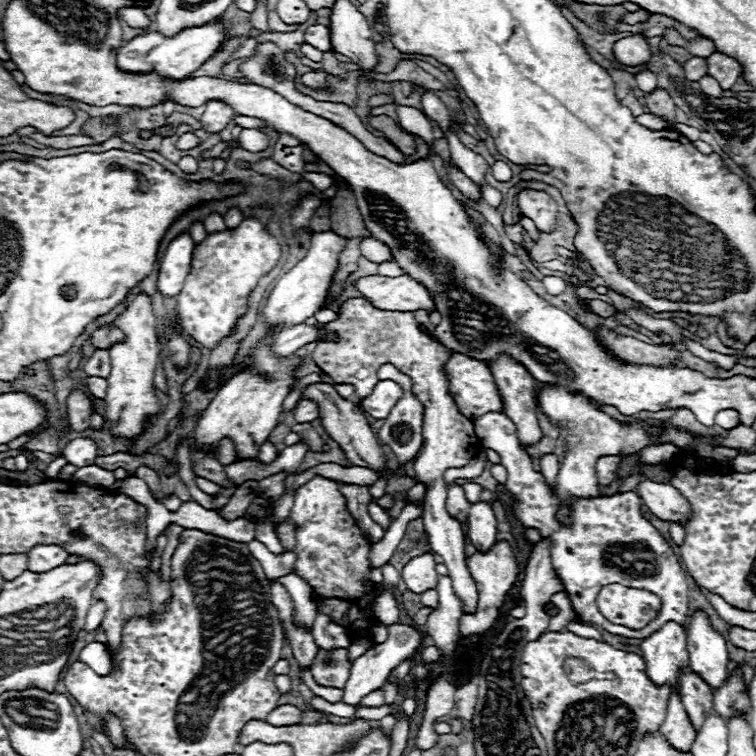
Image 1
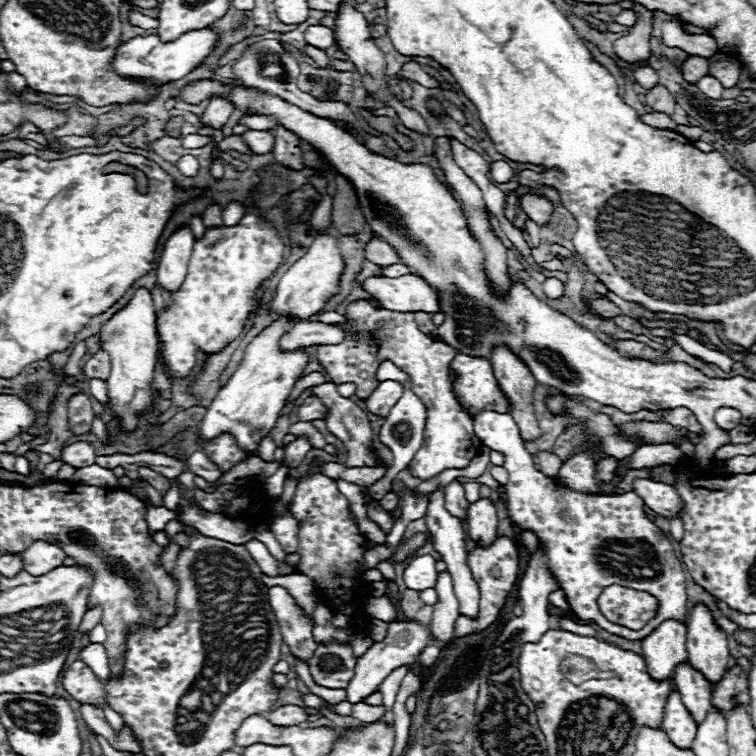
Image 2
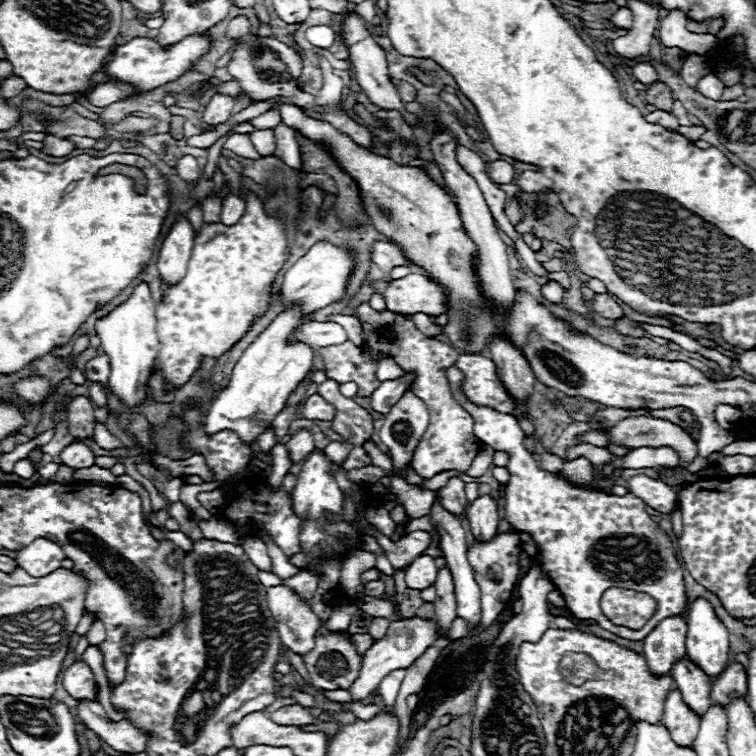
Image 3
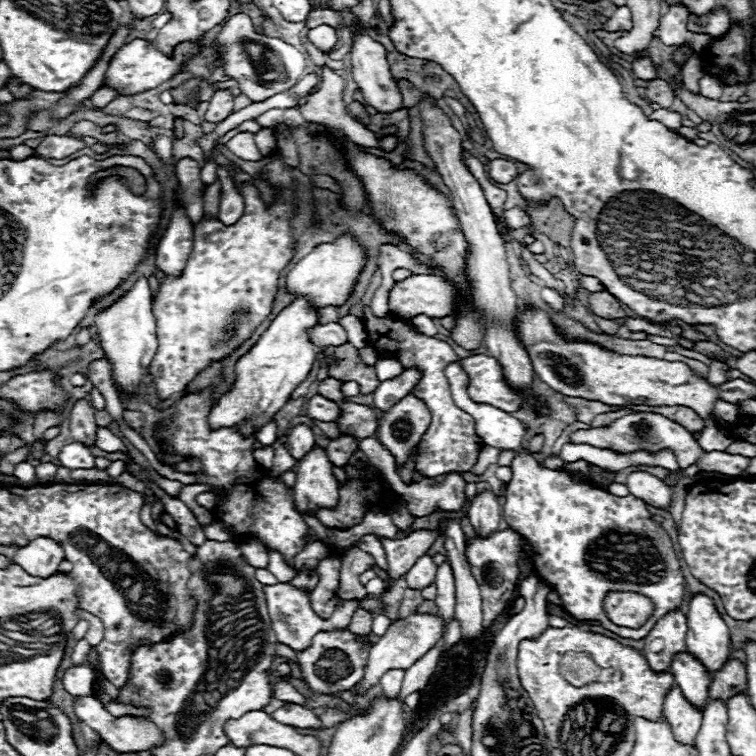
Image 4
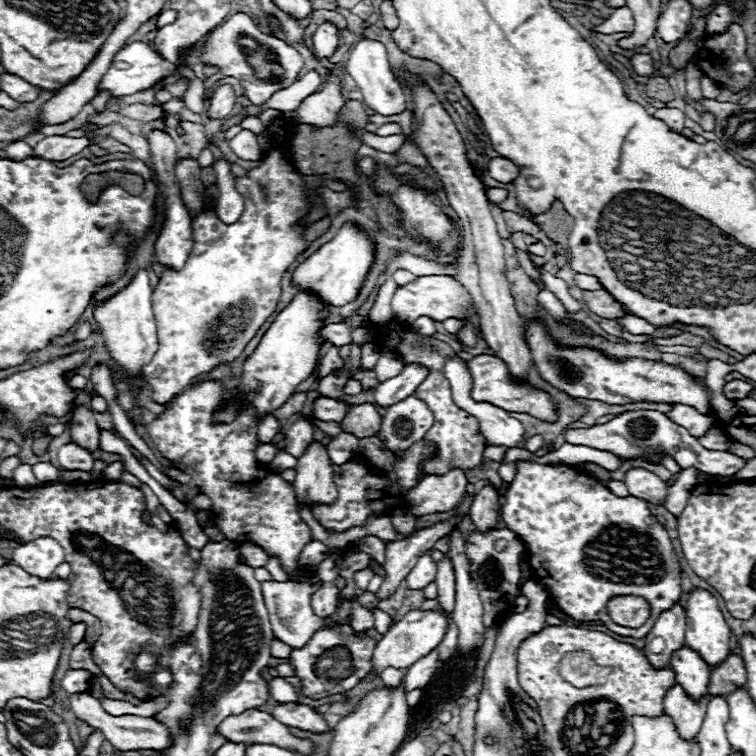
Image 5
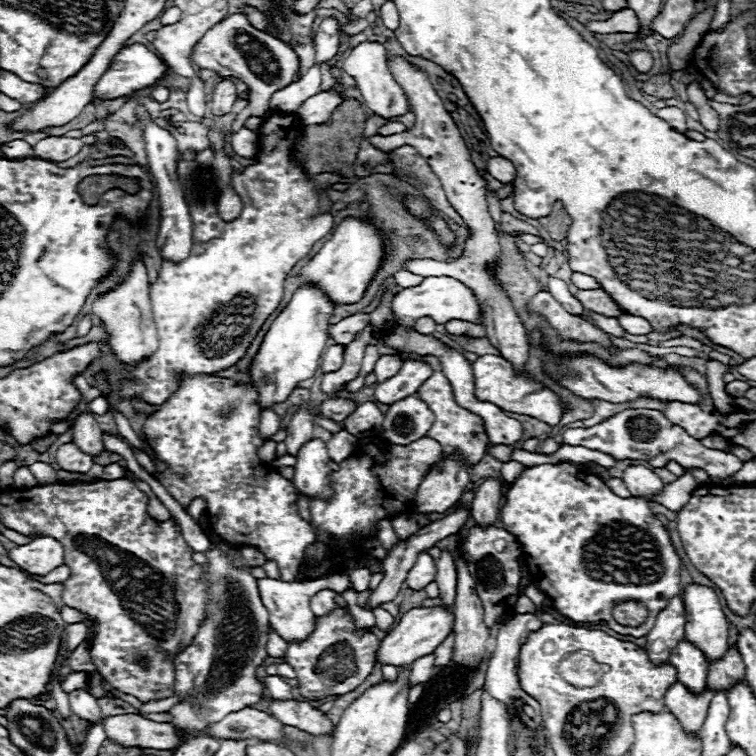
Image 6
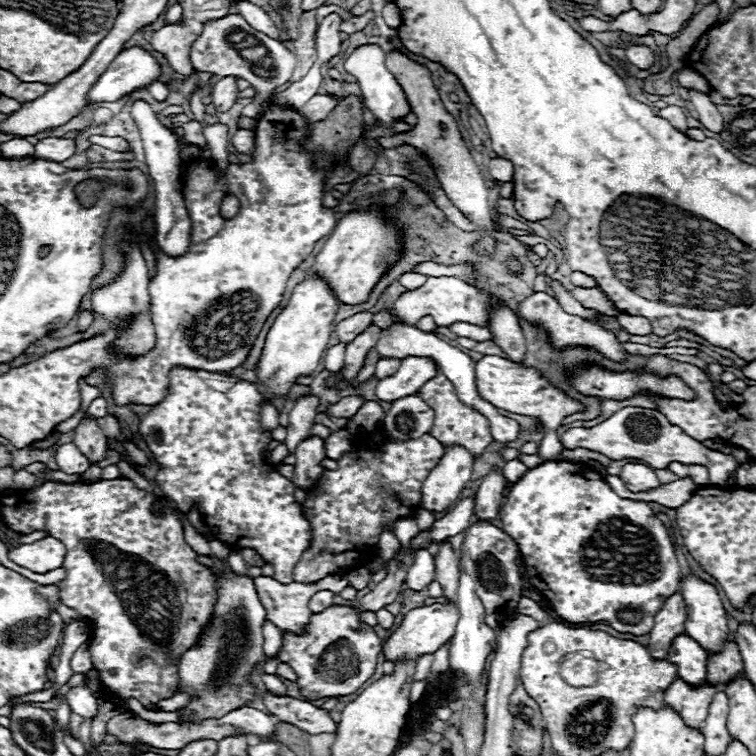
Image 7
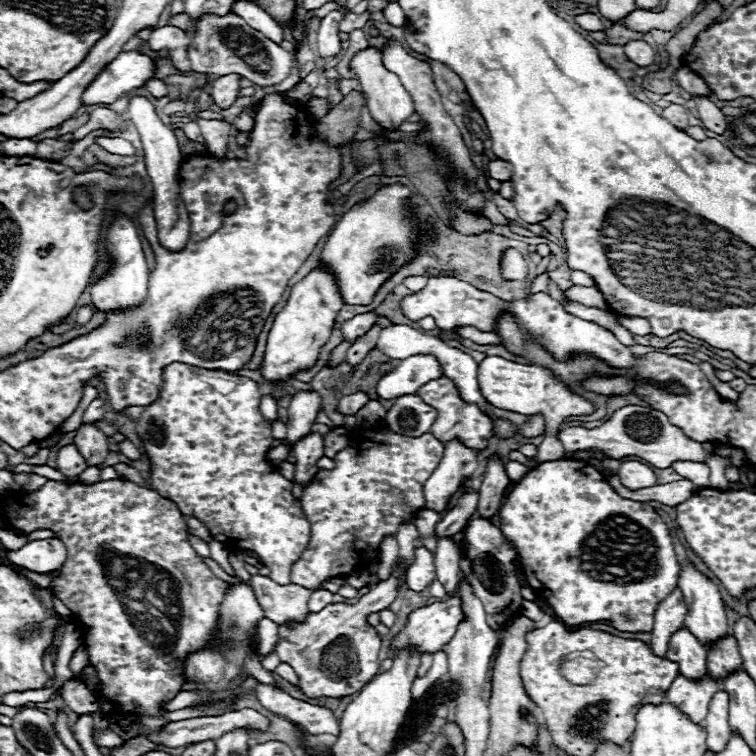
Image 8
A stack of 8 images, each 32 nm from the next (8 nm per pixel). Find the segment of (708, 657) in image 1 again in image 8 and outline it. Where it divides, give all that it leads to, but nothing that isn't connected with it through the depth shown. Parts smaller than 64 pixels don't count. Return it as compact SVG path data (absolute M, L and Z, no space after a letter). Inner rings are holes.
M690 562L686 564L686 568L682 570L680 578L678 578L678 588L682 590L682 596L684 596L684 602L686 602L686 618L684 618L684 626L686 630L698 638L704 646L710 646L710 644L716 644L722 636L728 634L730 626L728 626L728 620L726 620L726 608L724 608L724 602L722 602L722 596L718 592L718 586L704 578Z

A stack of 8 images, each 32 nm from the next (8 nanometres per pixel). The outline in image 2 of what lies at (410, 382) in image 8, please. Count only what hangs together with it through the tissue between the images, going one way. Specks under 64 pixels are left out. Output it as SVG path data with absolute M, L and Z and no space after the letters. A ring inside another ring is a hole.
M384 380L376 386L376 390L366 398L366 410L374 416L386 418L390 408L400 400L404 388L402 384L394 382L394 380Z

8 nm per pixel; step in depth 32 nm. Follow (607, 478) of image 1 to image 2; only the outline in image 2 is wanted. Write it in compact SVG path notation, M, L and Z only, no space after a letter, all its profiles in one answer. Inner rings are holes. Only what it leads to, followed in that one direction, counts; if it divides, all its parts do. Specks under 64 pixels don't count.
M608 456L608 458L600 460L598 466L596 466L600 482L610 482L614 478L614 474L616 474L616 468L618 468L618 460L614 456Z

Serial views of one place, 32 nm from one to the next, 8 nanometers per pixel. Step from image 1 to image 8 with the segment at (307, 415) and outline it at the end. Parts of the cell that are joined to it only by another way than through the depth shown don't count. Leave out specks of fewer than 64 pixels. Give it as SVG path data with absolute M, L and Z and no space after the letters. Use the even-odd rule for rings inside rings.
M356 392L350 396L344 396L336 408L336 412L340 414L356 414L364 404L368 402L368 396L364 392Z

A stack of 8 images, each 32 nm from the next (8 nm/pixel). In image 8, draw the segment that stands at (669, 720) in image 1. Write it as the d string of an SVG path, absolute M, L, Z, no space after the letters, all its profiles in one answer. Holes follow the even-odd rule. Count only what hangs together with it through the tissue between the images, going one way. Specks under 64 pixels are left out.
M676 676L672 686L666 690L666 700L678 704L694 724L702 724L708 714L708 704L712 696L720 690L720 682L704 676L700 682L690 682L684 676Z

